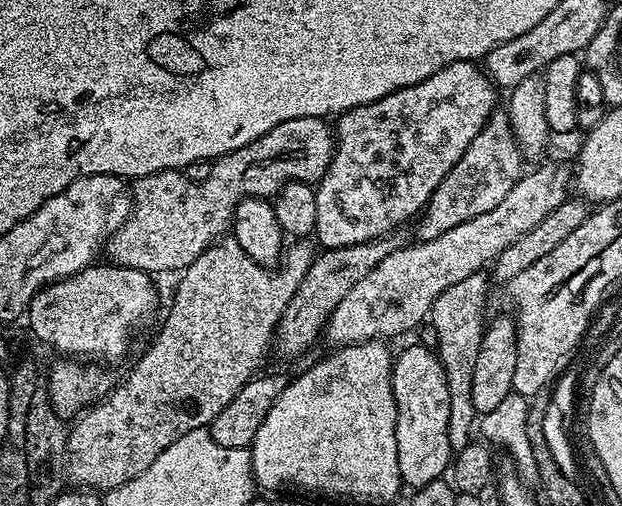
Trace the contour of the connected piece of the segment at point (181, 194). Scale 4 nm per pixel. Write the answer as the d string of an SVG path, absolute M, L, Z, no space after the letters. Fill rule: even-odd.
M300 116L296 120L284 120L284 124L276 124L272 132L252 140L252 144L244 144L244 148L236 148L221 158L213 159L208 180L199 182L188 180L181 169L161 170L143 178L133 179L134 207L130 210L130 219L107 237L104 254L110 257L107 259L113 265L140 268L151 276L170 274L173 270L175 272L187 270L192 260L200 256L200 252L207 250L213 242L219 241L231 229L236 204L240 204L240 200L245 198L270 200L289 182L316 184L321 180L334 158L335 141L335 131L327 119Z

